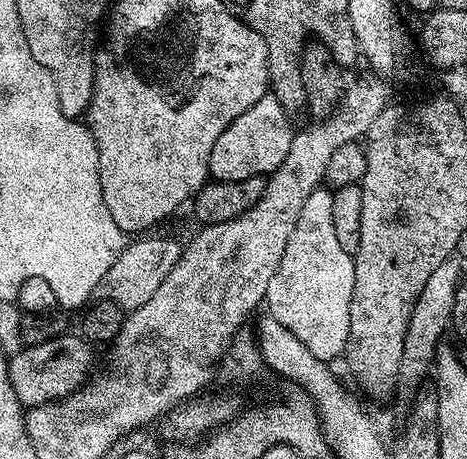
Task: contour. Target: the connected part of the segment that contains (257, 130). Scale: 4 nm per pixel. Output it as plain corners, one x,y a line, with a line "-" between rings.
272,93
259,97
247,113
239,113
239,117
219,133
219,141
215,141
209,158
210,176
216,181
243,181
243,177
272,175
279,165
283,165
283,157
291,150
295,126
289,119
292,119
290,112

